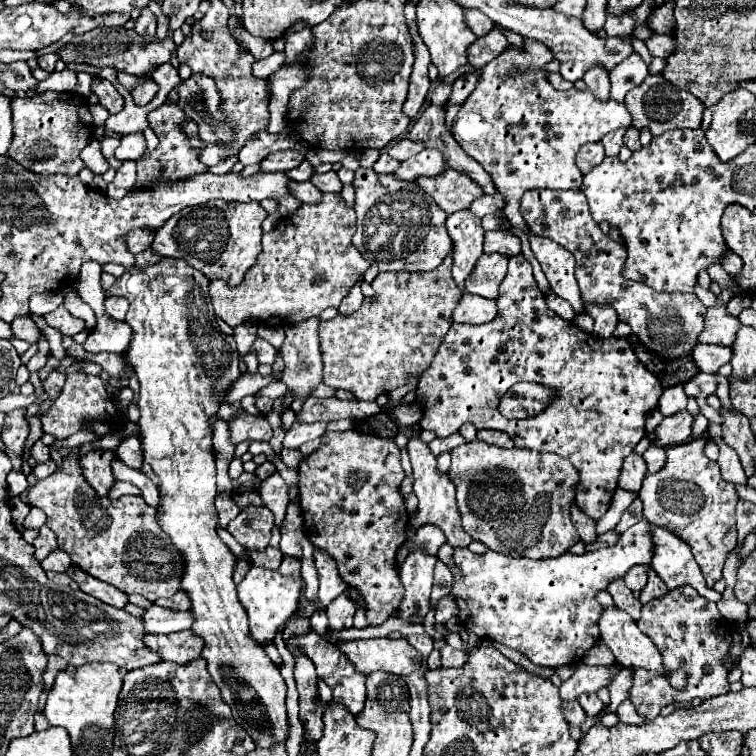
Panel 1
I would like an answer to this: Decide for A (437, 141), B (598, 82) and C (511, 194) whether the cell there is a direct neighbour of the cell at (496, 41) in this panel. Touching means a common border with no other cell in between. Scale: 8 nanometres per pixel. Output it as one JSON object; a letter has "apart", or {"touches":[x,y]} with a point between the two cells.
{"A":"apart","B":"apart","C":{"touches":[495,57]}}

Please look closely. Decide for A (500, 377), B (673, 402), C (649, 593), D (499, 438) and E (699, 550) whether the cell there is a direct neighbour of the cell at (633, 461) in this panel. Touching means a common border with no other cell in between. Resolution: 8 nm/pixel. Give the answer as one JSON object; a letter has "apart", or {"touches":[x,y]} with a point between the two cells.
{"A":{"touches":[622,466]},"B":"apart","C":"apart","D":"apart","E":{"touches":[641,483]}}

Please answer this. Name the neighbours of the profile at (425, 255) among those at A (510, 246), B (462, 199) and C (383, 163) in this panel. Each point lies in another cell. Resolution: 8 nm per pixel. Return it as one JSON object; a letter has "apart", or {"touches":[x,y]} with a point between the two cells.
{"A":"apart","B":{"touches":[430,196]},"C":{"touches":[382,173]}}

